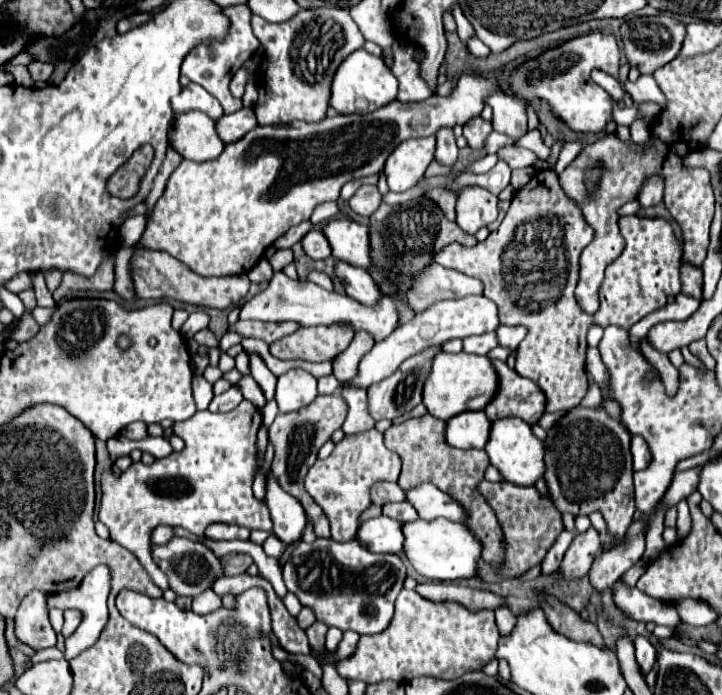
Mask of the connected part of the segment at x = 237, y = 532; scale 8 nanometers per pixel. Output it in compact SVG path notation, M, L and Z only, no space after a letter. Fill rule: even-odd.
M212 524L206 528L206 536L212 540L248 540L250 532L234 524Z

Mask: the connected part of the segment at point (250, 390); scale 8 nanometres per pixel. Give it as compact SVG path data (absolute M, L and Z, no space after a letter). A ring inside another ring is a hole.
M242 376L242 380L238 382L238 386L242 388L242 396L246 400L250 400L256 408L262 408L266 404L266 398L264 398L264 392L260 390L258 382L252 378L252 376Z

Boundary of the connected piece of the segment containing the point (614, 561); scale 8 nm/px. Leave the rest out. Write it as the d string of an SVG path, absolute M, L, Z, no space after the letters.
M644 518L634 520L622 544L596 556L596 562L590 568L590 582L596 590L612 588L618 582L618 578L644 556L646 550L644 536L646 536Z

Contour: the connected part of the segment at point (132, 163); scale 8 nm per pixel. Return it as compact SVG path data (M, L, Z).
M146 144L142 148L138 148L130 160L126 160L108 180L106 180L106 188L110 194L120 196L120 198L130 198L134 196L134 192L138 190L138 182L144 176L148 164L150 164L152 154L146 152Z

